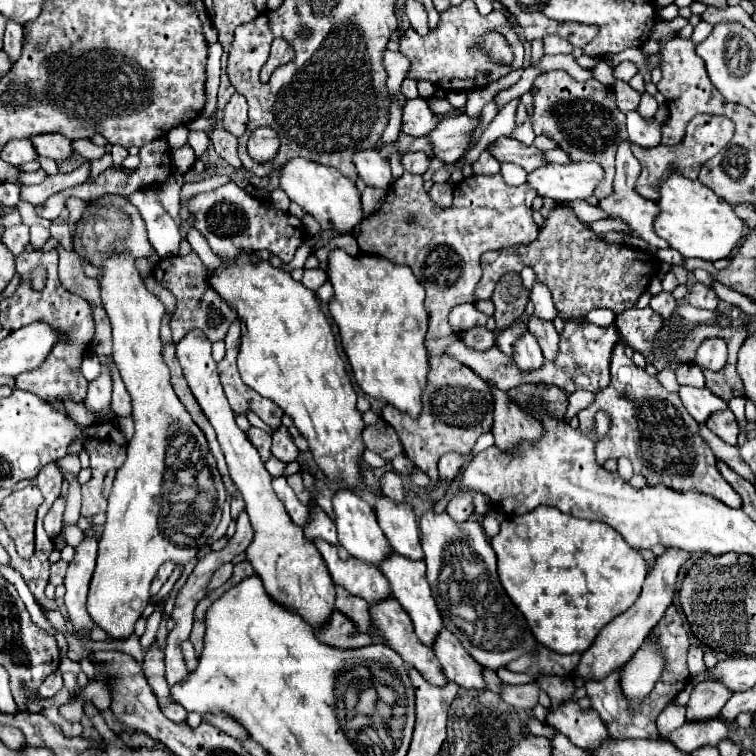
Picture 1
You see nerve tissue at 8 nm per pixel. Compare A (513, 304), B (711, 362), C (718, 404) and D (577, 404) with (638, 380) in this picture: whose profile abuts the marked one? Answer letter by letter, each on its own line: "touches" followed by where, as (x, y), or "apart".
A: apart
B: apart
C: touches (686, 409)
D: touches (588, 405)

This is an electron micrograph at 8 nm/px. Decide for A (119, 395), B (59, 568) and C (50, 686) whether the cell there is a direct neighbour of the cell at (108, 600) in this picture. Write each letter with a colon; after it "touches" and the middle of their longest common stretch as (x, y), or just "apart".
A: touches (125, 387)
B: apart
C: apart

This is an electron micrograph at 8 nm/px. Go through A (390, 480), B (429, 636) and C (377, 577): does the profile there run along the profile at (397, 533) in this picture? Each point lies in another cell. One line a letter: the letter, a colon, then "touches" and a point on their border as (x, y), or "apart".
A: touches (391, 499)
B: touches (407, 557)
C: apart

